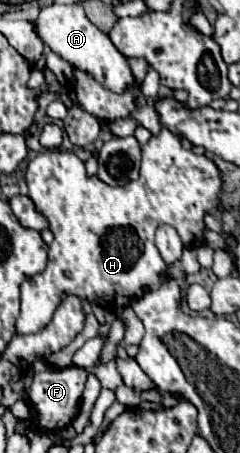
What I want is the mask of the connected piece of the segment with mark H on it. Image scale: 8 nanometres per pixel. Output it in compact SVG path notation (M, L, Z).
M162 128L158 136L152 136L148 140L148 144L142 148L142 168L140 168L140 178L134 180L134 182L128 182L124 186L108 186L104 184L98 176L88 176L86 174L86 166L84 162L74 154L74 152L68 152L68 150L46 150L46 152L40 152L36 154L28 166L26 166L26 184L28 184L28 198L36 204L36 210L48 220L48 226L50 230L54 232L54 242L50 244L48 248L48 266L44 272L36 274L36 276L30 276L28 280L24 280L22 284L22 306L20 306L20 316L16 320L16 332L18 334L34 334L38 330L42 330L50 320L52 320L52 314L54 310L58 308L60 304L60 298L62 294L74 294L78 296L80 300L88 300L88 302L98 302L104 310L112 310L112 312L122 312L124 308L132 306L134 300L138 300L144 292L150 292L150 290L156 290L164 284L164 278L168 274L168 264L162 260L156 244L154 244L154 234L160 226L168 224L172 228L176 228L178 236L182 238L184 246L192 244L192 246L204 246L206 244L206 238L204 238L204 230L206 230L206 224L204 224L204 216L206 214L216 214L220 210L220 192L222 192L222 184L224 184L224 178L222 178L222 172L220 168L206 156L198 156L190 150L186 150L182 144L180 144L180 138L176 138L168 128Z

